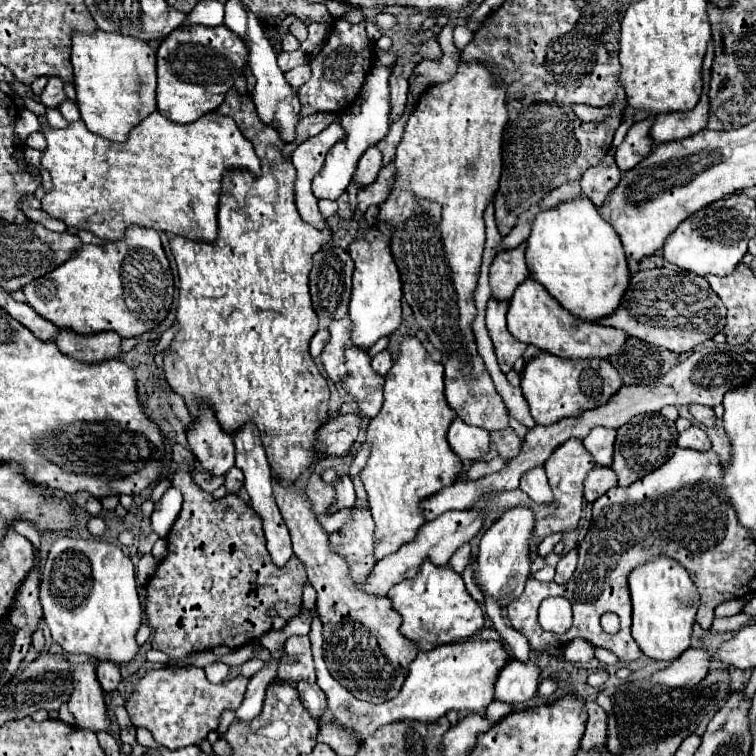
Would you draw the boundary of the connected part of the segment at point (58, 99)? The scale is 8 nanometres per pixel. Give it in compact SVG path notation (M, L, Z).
M51 78L43 90L43 94L39 96L41 104L45 104L47 108L59 108L61 102L67 100L65 90L63 90L63 82L59 78Z

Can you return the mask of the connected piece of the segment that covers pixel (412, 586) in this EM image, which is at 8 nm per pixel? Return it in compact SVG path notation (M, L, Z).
M425 560L413 580L405 580L391 588L389 598L393 608L403 616L401 632L421 650L431 650L439 644L475 636L485 626L485 614L481 606L469 596L463 578L451 566L435 566Z

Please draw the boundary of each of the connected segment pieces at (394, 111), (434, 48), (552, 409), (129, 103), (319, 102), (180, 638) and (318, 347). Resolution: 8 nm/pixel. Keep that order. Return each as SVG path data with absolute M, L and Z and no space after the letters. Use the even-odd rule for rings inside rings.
M395 62L391 66L391 78L389 78L389 82L391 82L391 118L395 120L405 110L407 90L409 90L407 78L401 76L401 64L399 62Z
M429 40L429 42L421 44L417 50L423 54L423 58L435 58L435 60L441 58L441 46L437 40Z
M539 352L521 372L521 390L537 424L555 424L567 416L579 416L585 410L605 404L623 380L607 360L563 360L549 352Z
M97 30L93 36L73 34L71 64L81 120L93 134L123 144L129 132L157 110L155 50L147 42L103 30Z
M335 20L335 26L327 38L327 44L321 52L309 62L311 78L297 90L301 100L301 116L309 116L315 112L341 112L355 100L359 94L365 76L373 66L373 44L365 34L365 22L349 24L347 20Z
M177 468L173 472L173 486L183 492L183 508L173 524L167 542L169 554L159 564L157 572L147 584L147 604L145 612L149 626L153 628L151 646L165 652L171 660L185 660L189 654L199 650L211 650L215 646L241 648L249 642L255 642L265 632L271 630L269 608L277 610L283 620L291 620L301 610L303 584L307 582L305 568L295 556L287 562L285 568L277 568L265 548L265 536L261 518L255 510L245 504L239 496L227 496L213 500L213 496L201 490L189 470Z
M317 330L317 334L311 340L311 356L317 360L325 348L325 344L329 342L329 332L327 330Z

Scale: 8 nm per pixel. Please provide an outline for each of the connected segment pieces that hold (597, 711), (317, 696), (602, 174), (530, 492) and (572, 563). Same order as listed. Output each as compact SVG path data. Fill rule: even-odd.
M587 702L587 730L581 738L581 750L603 750L607 740L607 714L597 702Z
M299 682L297 690L301 694L301 702L303 702L311 716L319 719L323 710L327 709L327 699L321 688L316 683Z
M607 154L597 166L591 166L589 170L585 170L581 178L581 188L583 188L583 194L599 208L605 196L619 184L619 180L621 180L621 170L615 164L615 158Z
M533 468L521 476L521 490L527 496L531 496L531 500L537 504L551 504L553 502L553 492L549 488L543 468Z
M571 550L571 552L563 554L561 560L559 560L559 564L557 564L557 572L555 572L555 578L553 578L553 580L555 580L557 584L569 582L569 578L571 578L573 572L575 572L575 566L577 566L577 550Z

